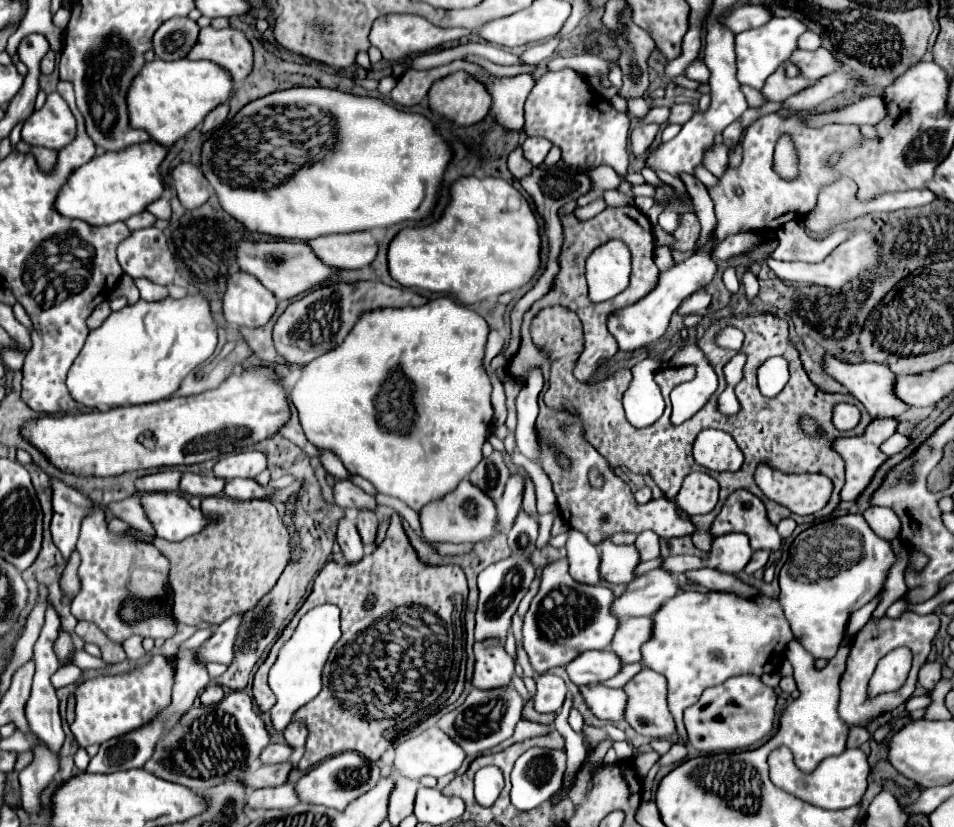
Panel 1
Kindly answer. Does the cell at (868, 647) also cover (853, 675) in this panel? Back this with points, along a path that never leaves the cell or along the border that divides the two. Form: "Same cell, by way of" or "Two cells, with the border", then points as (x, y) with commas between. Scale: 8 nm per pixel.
Same cell, by way of (862, 662)

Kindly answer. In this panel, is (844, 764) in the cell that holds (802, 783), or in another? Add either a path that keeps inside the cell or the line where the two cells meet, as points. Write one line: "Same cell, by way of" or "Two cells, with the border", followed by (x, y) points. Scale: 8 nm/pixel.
Same cell, by way of (823, 779)

